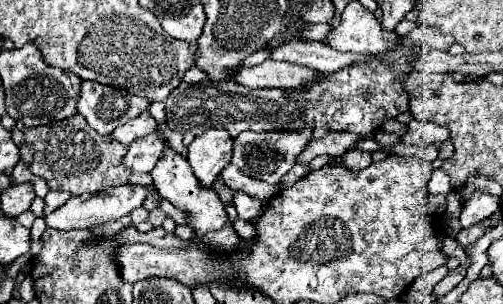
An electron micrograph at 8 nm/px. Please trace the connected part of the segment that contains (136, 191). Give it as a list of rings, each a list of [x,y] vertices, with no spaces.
[[[123,185],[123,187],[111,187],[109,191],[101,191],[101,193],[83,193],[77,197],[71,197],[63,207],[55,209],[49,215],[43,215],[45,225],[53,227],[53,229],[87,229],[91,225],[99,225],[99,223],[109,223],[109,221],[117,221],[119,217],[131,213],[133,209],[141,207],[143,199],[153,193],[151,187],[141,187],[141,185]]]

